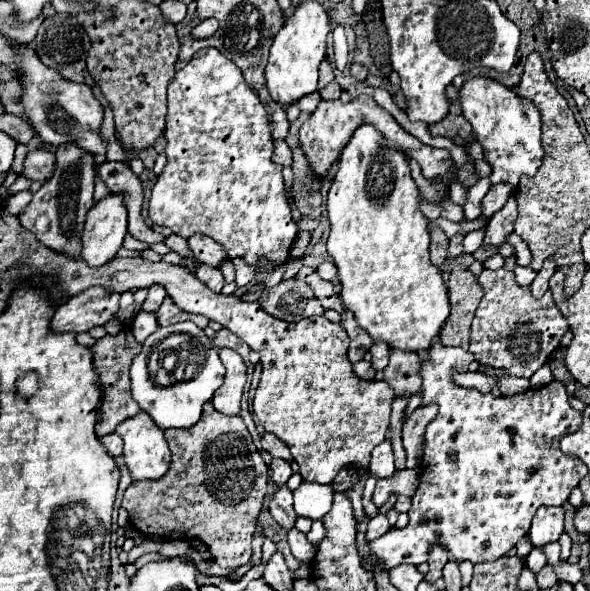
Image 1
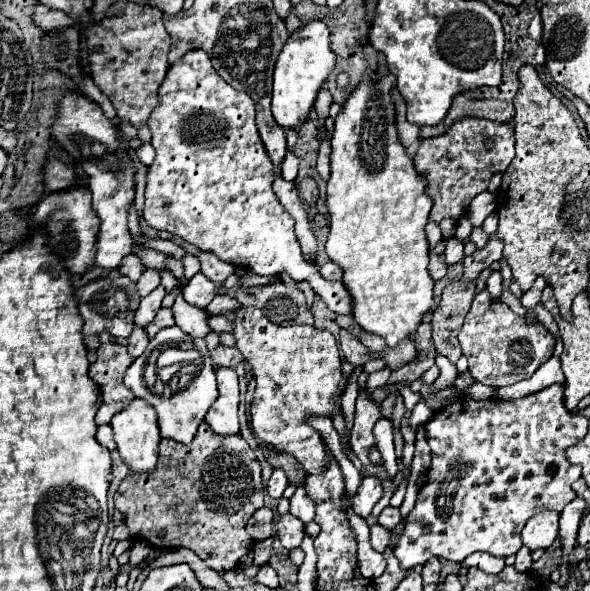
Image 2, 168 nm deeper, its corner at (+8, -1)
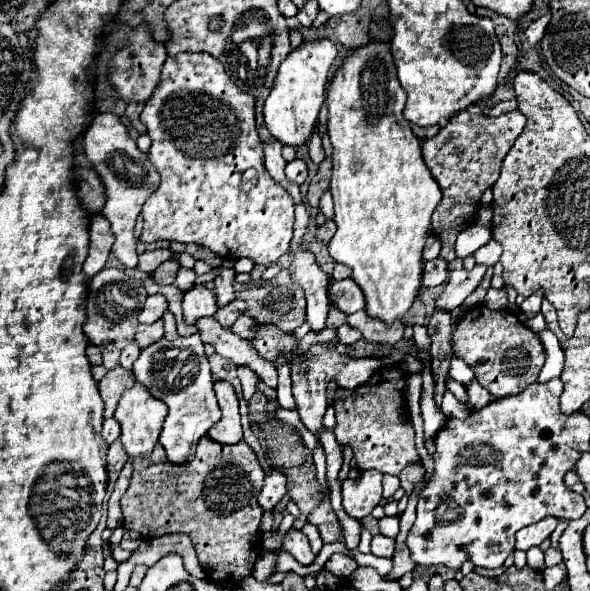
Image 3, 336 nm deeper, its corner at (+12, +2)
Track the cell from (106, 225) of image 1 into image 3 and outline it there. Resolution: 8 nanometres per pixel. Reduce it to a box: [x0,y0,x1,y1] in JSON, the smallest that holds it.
[82,113,160,267]

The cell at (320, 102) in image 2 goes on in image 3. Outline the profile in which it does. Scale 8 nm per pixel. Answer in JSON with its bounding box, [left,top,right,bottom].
[308,127,324,163]

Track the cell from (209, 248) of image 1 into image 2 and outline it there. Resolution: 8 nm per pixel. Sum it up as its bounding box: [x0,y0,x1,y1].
[198,252,236,286]

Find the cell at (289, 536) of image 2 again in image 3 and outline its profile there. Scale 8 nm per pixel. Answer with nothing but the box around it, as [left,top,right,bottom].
[282,529,314,565]

